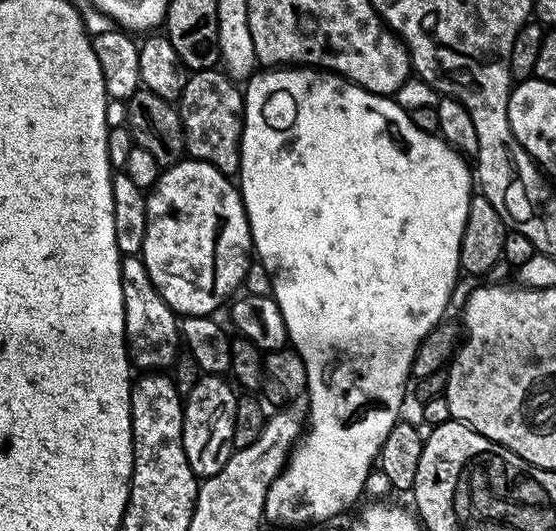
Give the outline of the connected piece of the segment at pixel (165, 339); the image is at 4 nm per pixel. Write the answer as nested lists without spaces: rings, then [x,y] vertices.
[[[124,257],[121,264],[121,296],[125,296],[125,336],[127,337],[127,355],[131,358],[132,367],[139,369],[140,366],[140,371],[143,372],[163,372],[174,367],[181,354],[180,319],[175,311],[169,308],[169,304],[165,304],[161,292],[153,288],[153,280],[149,280],[149,272],[145,272],[142,257]]]

